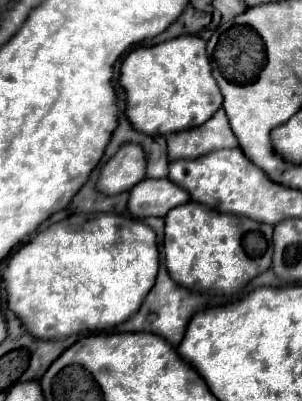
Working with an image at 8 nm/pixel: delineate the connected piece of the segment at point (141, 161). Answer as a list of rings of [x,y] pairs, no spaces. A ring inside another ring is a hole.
[[[124,143],[116,155],[102,167],[98,179],[98,191],[106,195],[118,195],[130,191],[138,181],[146,177],[146,153],[138,143]]]

